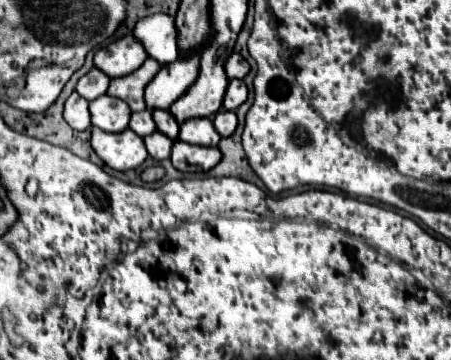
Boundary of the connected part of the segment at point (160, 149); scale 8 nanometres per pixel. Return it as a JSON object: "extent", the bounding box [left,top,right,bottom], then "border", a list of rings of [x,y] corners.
{"extent":[144,131,174,159],"border":[[[154,131],[144,137],[144,145],[154,159],[168,159],[170,151],[172,151],[172,143],[174,141],[170,141],[170,137],[162,135],[160,131]]]}

